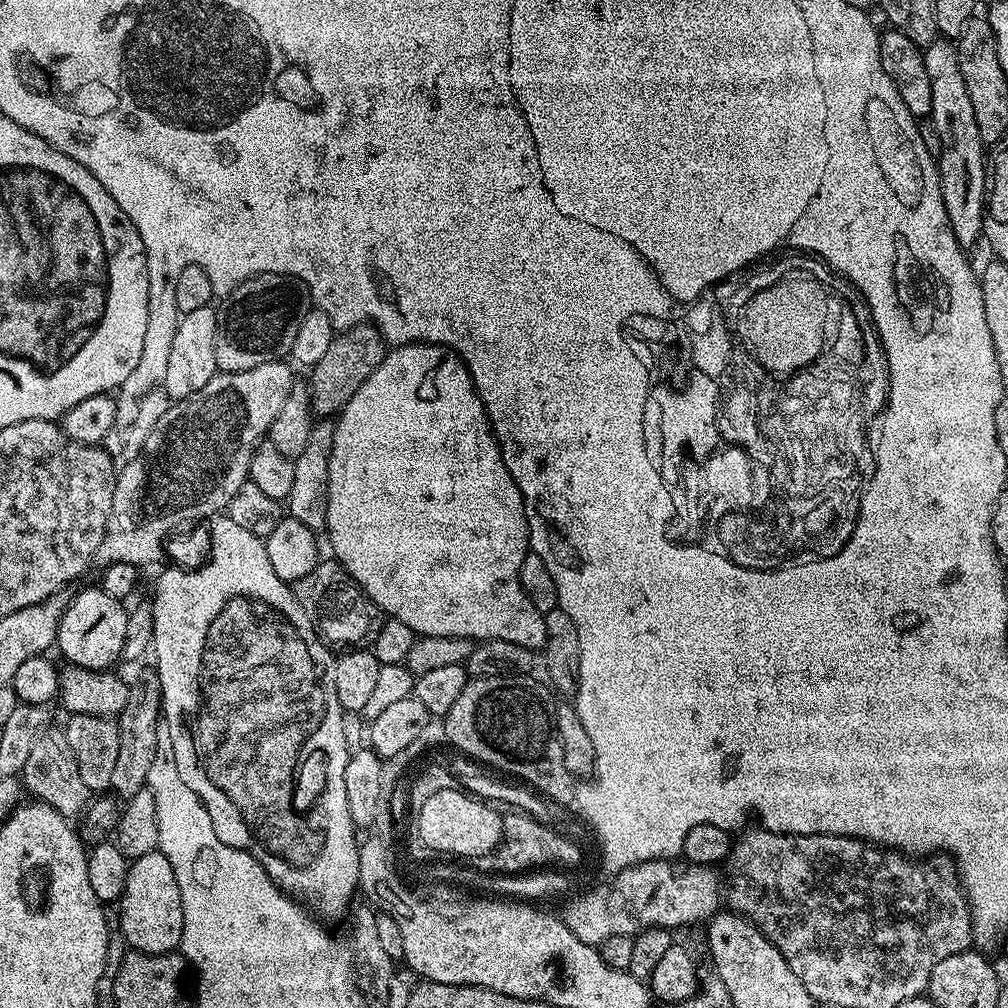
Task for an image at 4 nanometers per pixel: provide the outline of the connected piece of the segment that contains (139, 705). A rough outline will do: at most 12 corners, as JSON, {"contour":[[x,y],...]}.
{"contour":[[160,682],[129,683],[110,788],[147,785],[162,723]]}

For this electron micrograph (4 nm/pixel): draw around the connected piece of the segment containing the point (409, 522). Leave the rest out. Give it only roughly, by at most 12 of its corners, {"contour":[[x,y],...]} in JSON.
{"contour":[[401,344],[334,424],[331,555],[417,636],[543,649],[468,367]]}

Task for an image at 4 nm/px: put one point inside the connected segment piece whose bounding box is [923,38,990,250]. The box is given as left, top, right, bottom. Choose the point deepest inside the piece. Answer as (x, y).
(963, 173)

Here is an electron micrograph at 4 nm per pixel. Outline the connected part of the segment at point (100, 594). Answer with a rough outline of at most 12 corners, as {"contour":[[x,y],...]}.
{"contour":[[98,586],[68,601],[55,647],[69,665],[108,670],[129,609]]}

